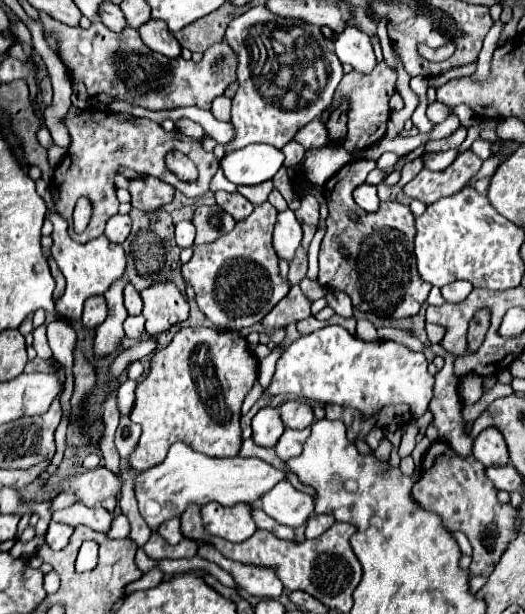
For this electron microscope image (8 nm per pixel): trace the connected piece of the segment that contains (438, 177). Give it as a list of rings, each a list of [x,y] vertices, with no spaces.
[[[473,151],[461,153],[445,171],[421,171],[413,181],[405,185],[405,195],[419,199],[425,205],[433,205],[443,197],[451,197],[465,189],[469,181],[479,173],[483,159]]]

